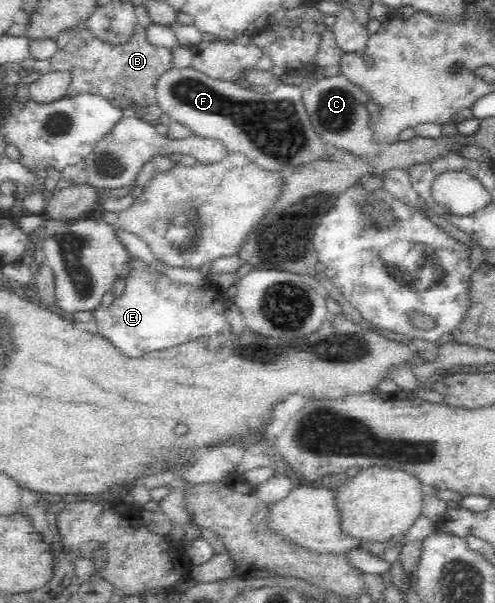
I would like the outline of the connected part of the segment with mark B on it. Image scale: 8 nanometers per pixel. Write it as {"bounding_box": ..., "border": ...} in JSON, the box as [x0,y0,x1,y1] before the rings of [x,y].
{"bounding_box":[16,22,172,109],"border":[[[85,22],[75,27],[61,30],[55,39],[57,51],[45,60],[25,56],[16,67],[29,73],[51,73],[63,71],[70,75],[67,96],[91,93],[111,100],[119,109],[137,109],[154,103],[154,81],[156,77],[172,65],[170,49],[151,45],[146,38],[146,31],[141,25],[133,27],[132,34],[126,42],[113,44],[97,36],[86,27]]]}

